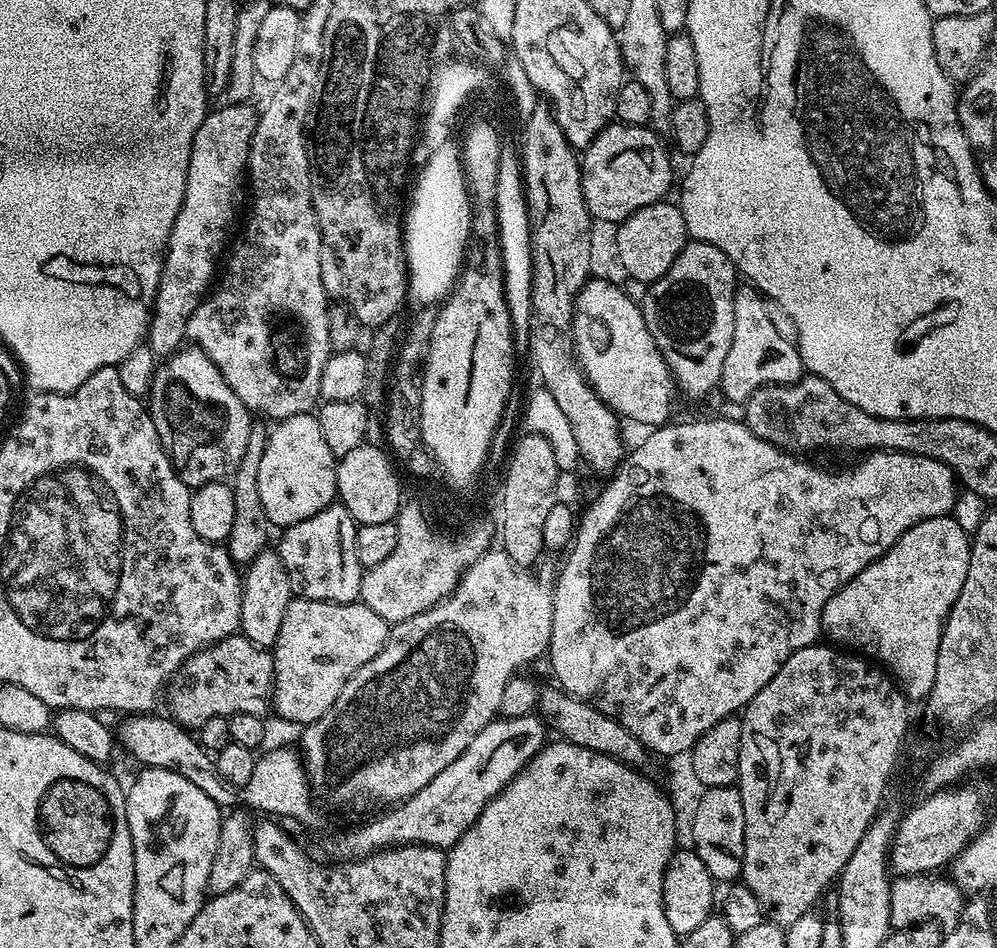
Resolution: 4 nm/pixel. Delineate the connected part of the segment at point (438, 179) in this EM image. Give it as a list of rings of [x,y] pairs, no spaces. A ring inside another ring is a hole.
[[[441,139],[437,150],[419,169],[415,180],[416,189],[413,192],[411,189],[404,221],[404,254],[408,261],[407,299],[424,306],[436,306],[456,287],[470,248],[468,236],[470,240],[474,232],[472,202],[468,198],[468,183],[464,180],[461,149]]]

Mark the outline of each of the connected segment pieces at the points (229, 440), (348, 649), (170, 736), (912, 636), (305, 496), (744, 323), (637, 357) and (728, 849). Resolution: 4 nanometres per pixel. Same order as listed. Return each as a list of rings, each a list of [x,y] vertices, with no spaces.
[[[184,346],[163,362],[157,363],[156,371],[152,373],[152,391],[146,397],[146,407],[152,416],[154,430],[158,430],[164,453],[180,475],[185,489],[195,490],[210,482],[227,481],[242,462],[242,454],[246,454],[246,441],[250,438],[254,423],[253,413],[249,412],[242,398],[238,398],[238,394],[230,390],[218,366],[210,362],[202,349]]]
[[[294,598],[286,606],[282,630],[272,645],[271,707],[284,720],[303,726],[313,724],[342,694],[342,686],[388,641],[390,625],[370,606],[359,602],[335,604],[329,600]]]
[[[132,714],[123,721],[122,728],[128,731],[128,750],[139,761],[138,764],[151,768],[174,769],[182,777],[190,779],[198,790],[202,790],[222,810],[235,807],[240,800],[239,787],[223,781],[225,779],[217,770],[215,759],[211,753],[205,751],[199,739],[189,729],[176,723],[171,715],[160,715]]]
[[[952,514],[939,516],[938,518],[926,518],[922,522],[910,526],[910,530],[906,530],[900,535],[898,542],[893,548],[889,548],[888,551],[885,552],[880,559],[875,560],[873,564],[867,564],[858,575],[854,578],[850,578],[850,582],[843,584],[842,587],[832,595],[830,602],[826,602],[826,606],[820,615],[820,627],[823,635],[825,637],[829,636],[827,639],[831,641],[833,645],[843,646],[848,650],[855,650],[859,655],[879,662],[891,673],[900,691],[912,702],[915,702],[915,700],[920,700],[920,702],[927,701],[930,690],[934,686],[934,674],[938,670],[938,646],[940,645],[940,639],[944,633],[944,621],[948,619],[948,612],[954,606],[958,594],[962,594],[962,582],[966,582],[966,570],[970,570],[970,550],[972,549],[972,545],[970,543],[969,533],[967,531],[964,533],[964,531],[966,531],[965,525]]]
[[[312,412],[279,421],[269,431],[266,450],[258,465],[258,494],[269,525],[297,524],[333,503],[337,499],[337,459],[330,446],[326,446],[320,421]]]
[[[747,282],[737,283],[734,302],[734,338],[730,338],[730,351],[726,354],[726,362],[722,362],[722,374],[718,385],[719,391],[724,391],[728,400],[733,400],[737,406],[743,405],[754,394],[756,388],[764,384],[792,384],[799,380],[805,371],[804,363],[800,357],[800,350],[795,344],[786,342],[777,333],[769,317],[765,315],[765,297],[759,290]]]
[[[590,278],[576,295],[576,301],[572,343],[584,377],[597,396],[625,421],[667,421],[672,412],[668,403],[678,396],[678,389],[675,380],[671,379],[668,363],[660,357],[658,346],[644,330],[644,315],[640,313],[637,301],[628,300],[627,294],[608,280],[595,284]]]
[[[737,785],[704,790],[694,817],[694,849],[715,881],[732,882],[740,876],[745,852],[745,811]]]

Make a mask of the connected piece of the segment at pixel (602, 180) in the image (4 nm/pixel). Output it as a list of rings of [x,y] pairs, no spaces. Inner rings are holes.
[[[621,122],[607,124],[606,127],[590,141],[579,157],[582,194],[588,207],[588,214],[593,221],[605,220],[611,226],[619,225],[630,214],[642,210],[651,204],[661,203],[672,184],[672,160],[664,149],[664,144],[655,136],[651,127],[628,125]]]

